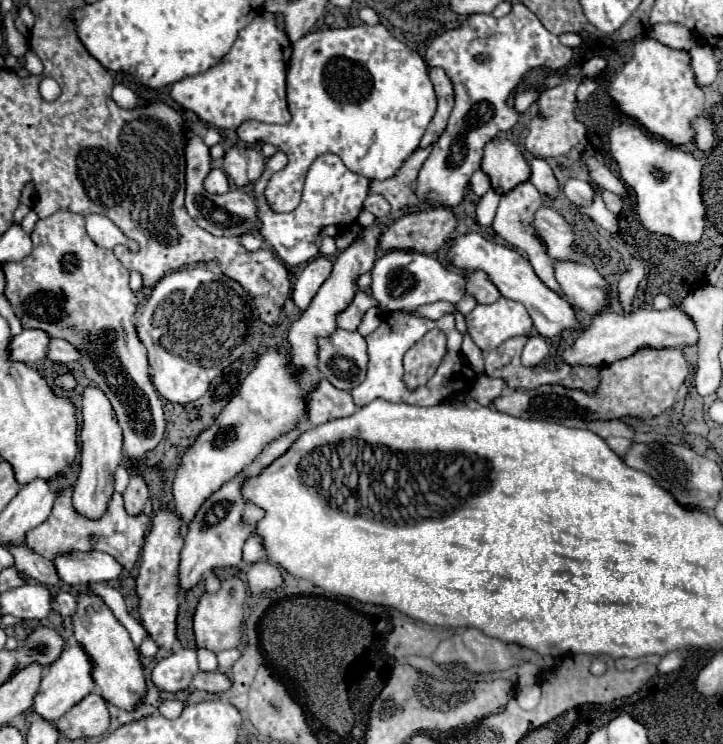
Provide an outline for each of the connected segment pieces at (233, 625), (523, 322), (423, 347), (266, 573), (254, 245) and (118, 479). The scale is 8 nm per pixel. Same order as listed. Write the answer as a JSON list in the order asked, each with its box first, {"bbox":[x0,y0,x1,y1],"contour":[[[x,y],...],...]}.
[{"bbox":[194,578,246,652],"contour":[[[228,578],[222,582],[216,594],[204,594],[194,612],[194,636],[198,648],[206,648],[212,652],[236,648],[242,638],[242,620],[244,620],[244,600],[246,588],[240,578]]]},{"bbox":[468,298,532,350],"contour":[[[500,298],[496,304],[478,304],[468,316],[468,332],[480,350],[494,350],[512,336],[532,330],[528,310],[514,300]]]},{"bbox":[404,330,446,388],"contour":[[[430,330],[404,356],[404,382],[408,388],[424,386],[438,370],[446,354],[446,336],[440,330]]]},{"bbox":[248,562,282,594],"contour":[[[256,562],[248,568],[248,586],[252,594],[262,594],[266,590],[276,590],[282,584],[280,570],[270,562]]]},{"bbox":[240,234,264,250],"contour":[[[242,234],[240,242],[248,250],[260,250],[264,246],[264,240],[260,240],[260,236],[256,236],[256,234]]]},{"bbox":[114,466,129,494],"contour":[[[119,466],[114,473],[114,490],[123,494],[129,482],[129,474],[126,469]]]}]

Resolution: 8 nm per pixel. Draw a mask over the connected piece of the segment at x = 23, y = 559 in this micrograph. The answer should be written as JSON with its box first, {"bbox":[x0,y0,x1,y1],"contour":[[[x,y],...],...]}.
{"bbox":[8,546,60,586],"contour":[[[28,546],[8,548],[8,550],[14,556],[18,572],[24,572],[28,578],[34,578],[44,586],[56,586],[60,582],[54,564],[50,560],[44,560],[42,556],[36,556],[36,552],[28,552]]]}

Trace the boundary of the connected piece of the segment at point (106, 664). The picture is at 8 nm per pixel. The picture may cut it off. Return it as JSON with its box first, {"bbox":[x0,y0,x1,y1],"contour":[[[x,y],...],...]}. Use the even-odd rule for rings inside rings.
{"bbox":[72,590,146,710],"contour":[[[88,590],[80,592],[78,596],[78,608],[72,616],[72,626],[78,644],[84,648],[92,662],[92,678],[96,682],[96,692],[102,694],[106,702],[112,702],[122,710],[132,710],[142,700],[146,692],[146,682],[138,650],[134,648],[128,630],[116,620],[104,600]]]}

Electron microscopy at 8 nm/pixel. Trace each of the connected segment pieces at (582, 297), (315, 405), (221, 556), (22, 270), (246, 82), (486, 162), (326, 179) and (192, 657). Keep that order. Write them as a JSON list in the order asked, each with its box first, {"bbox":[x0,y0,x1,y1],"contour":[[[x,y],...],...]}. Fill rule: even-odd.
[{"bbox":[554,260,610,314],"contour":[[[584,260],[554,262],[554,276],[568,296],[570,304],[596,314],[606,306],[610,288],[594,266],[586,266]]]},{"bbox":[308,380,356,426],"contour":[[[320,380],[320,386],[308,396],[308,420],[318,426],[328,420],[344,418],[356,412],[352,396],[344,390],[334,388],[328,380]]]},{"bbox":[178,428,300,594],"contour":[[[294,428],[288,436],[274,440],[268,446],[268,452],[264,452],[264,456],[260,456],[260,460],[254,460],[240,476],[234,476],[232,480],[228,480],[220,490],[216,490],[198,508],[196,516],[188,522],[188,530],[184,534],[184,548],[180,552],[180,566],[178,566],[180,594],[194,588],[202,580],[204,572],[212,572],[218,568],[236,568],[242,562],[242,546],[248,540],[248,536],[252,534],[256,520],[260,520],[260,516],[264,516],[264,512],[260,512],[260,508],[256,508],[254,504],[244,504],[244,500],[240,500],[240,480],[244,480],[244,476],[256,476],[256,472],[260,472],[260,468],[266,468],[268,464],[272,464],[272,460],[276,460],[290,448],[290,444],[292,444],[292,440],[296,440],[296,436],[300,436],[298,428]]]},{"bbox":[4,210,166,458],"contour":[[[58,210],[48,220],[38,220],[32,232],[32,254],[22,262],[4,264],[6,298],[12,304],[22,328],[44,330],[50,338],[64,338],[80,352],[84,374],[108,396],[124,434],[124,452],[130,458],[144,458],[164,436],[166,420],[158,392],[148,376],[146,348],[140,344],[134,328],[138,298],[128,286],[130,272],[116,260],[112,250],[96,246],[84,228],[84,216],[70,210]]]},{"bbox":[170,14,292,130],"contour":[[[258,14],[256,20],[238,34],[230,52],[216,66],[174,82],[170,96],[184,110],[194,112],[200,120],[220,130],[236,130],[246,120],[286,124],[290,120],[286,104],[286,68],[290,54],[292,44],[286,32],[278,28],[276,14]]]},{"bbox":[480,138,530,194],"contour":[[[494,138],[486,142],[480,168],[490,176],[492,188],[498,194],[510,192],[514,186],[530,178],[528,162],[524,160],[522,152],[518,152],[518,148],[506,138]]]},{"bbox":[254,152,370,266],"contour":[[[276,152],[272,158],[266,160],[264,174],[254,182],[254,198],[256,198],[256,214],[260,220],[258,234],[272,246],[276,256],[286,264],[286,266],[298,266],[304,262],[310,262],[312,258],[320,256],[320,244],[324,238],[336,238],[338,234],[346,232],[358,218],[364,198],[368,196],[370,188],[370,178],[364,178],[360,174],[350,172],[344,162],[336,154],[322,154],[318,156],[312,166],[308,168],[306,182],[304,182],[304,192],[302,192],[302,202],[296,210],[290,214],[278,214],[268,208],[262,188],[266,188],[268,178],[282,170],[286,166],[286,154]]]},{"bbox":[152,648,198,692],"contour":[[[182,648],[162,658],[152,670],[152,682],[160,692],[182,692],[192,686],[192,678],[198,672],[196,650]]]}]

